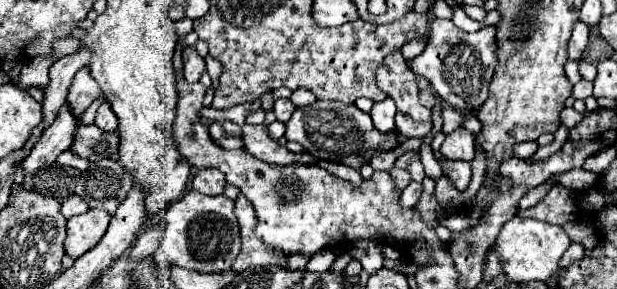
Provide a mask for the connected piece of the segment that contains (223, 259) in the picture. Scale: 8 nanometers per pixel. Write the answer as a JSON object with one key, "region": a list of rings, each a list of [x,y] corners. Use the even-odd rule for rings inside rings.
{"region":[[[188,191],[180,201],[172,203],[164,211],[164,237],[154,253],[156,263],[172,263],[178,267],[218,273],[232,265],[232,259],[240,251],[240,231],[234,215],[234,201],[226,195],[202,195],[198,191]]]}

